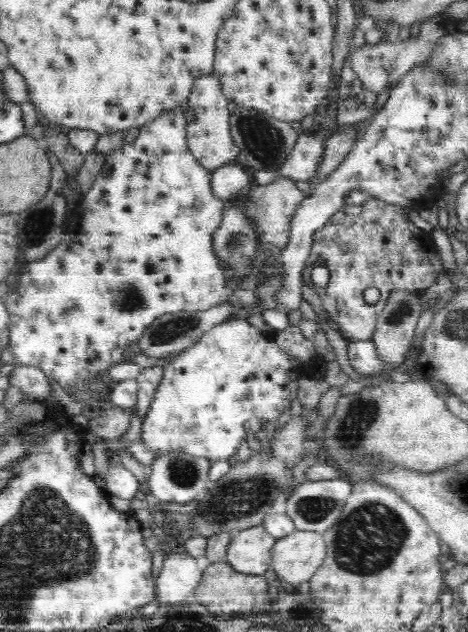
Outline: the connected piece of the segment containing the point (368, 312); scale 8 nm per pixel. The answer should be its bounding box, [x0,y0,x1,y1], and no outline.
[302,196,444,342]

